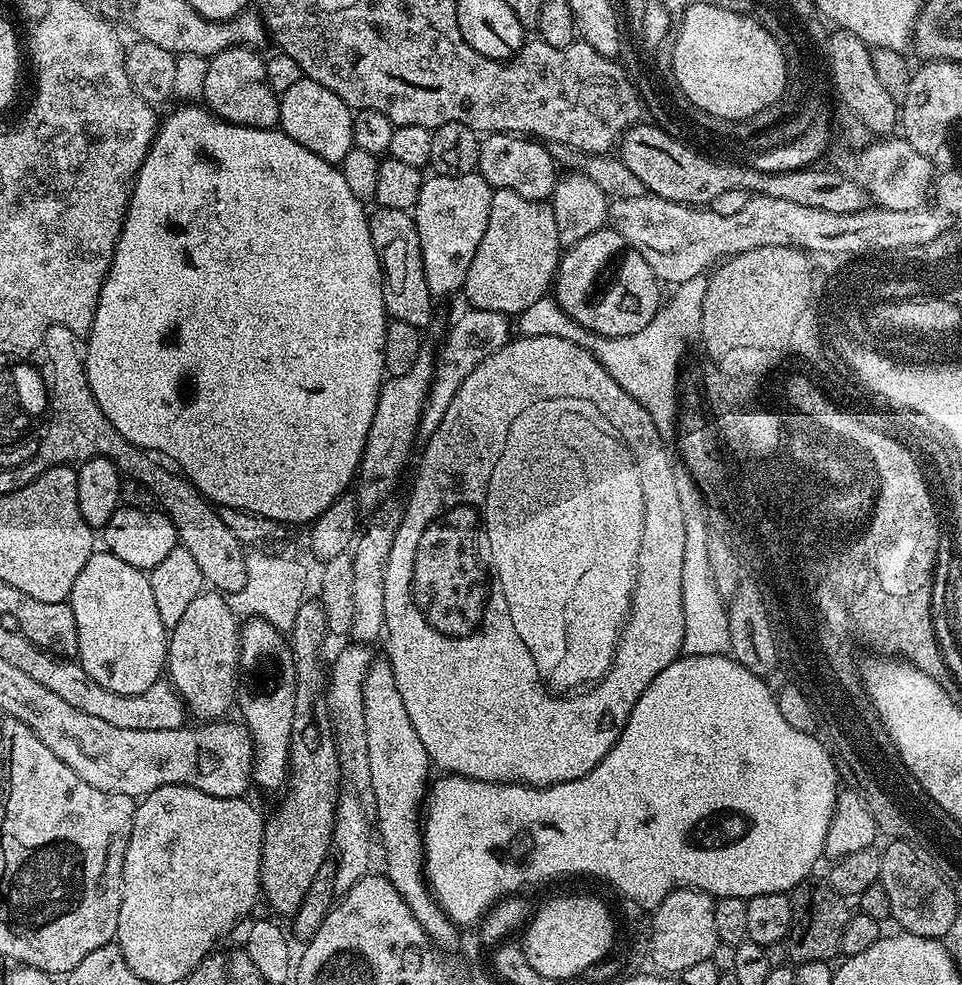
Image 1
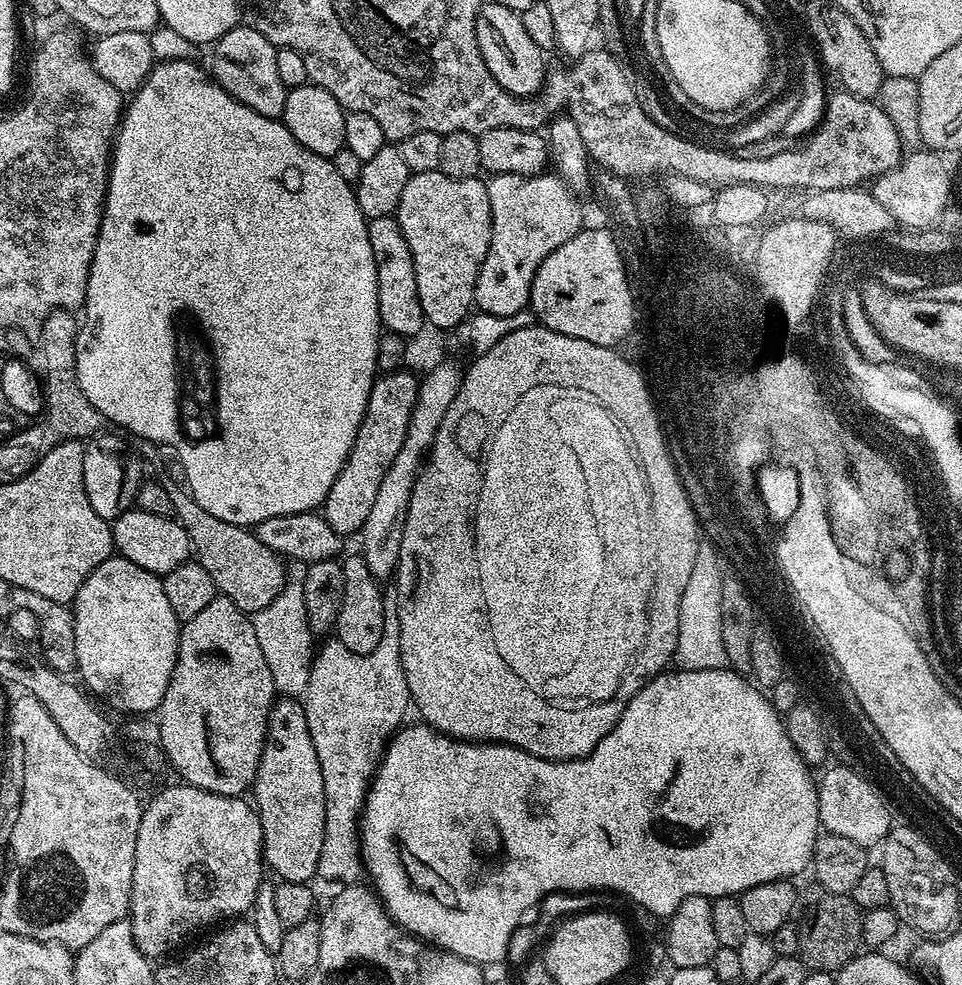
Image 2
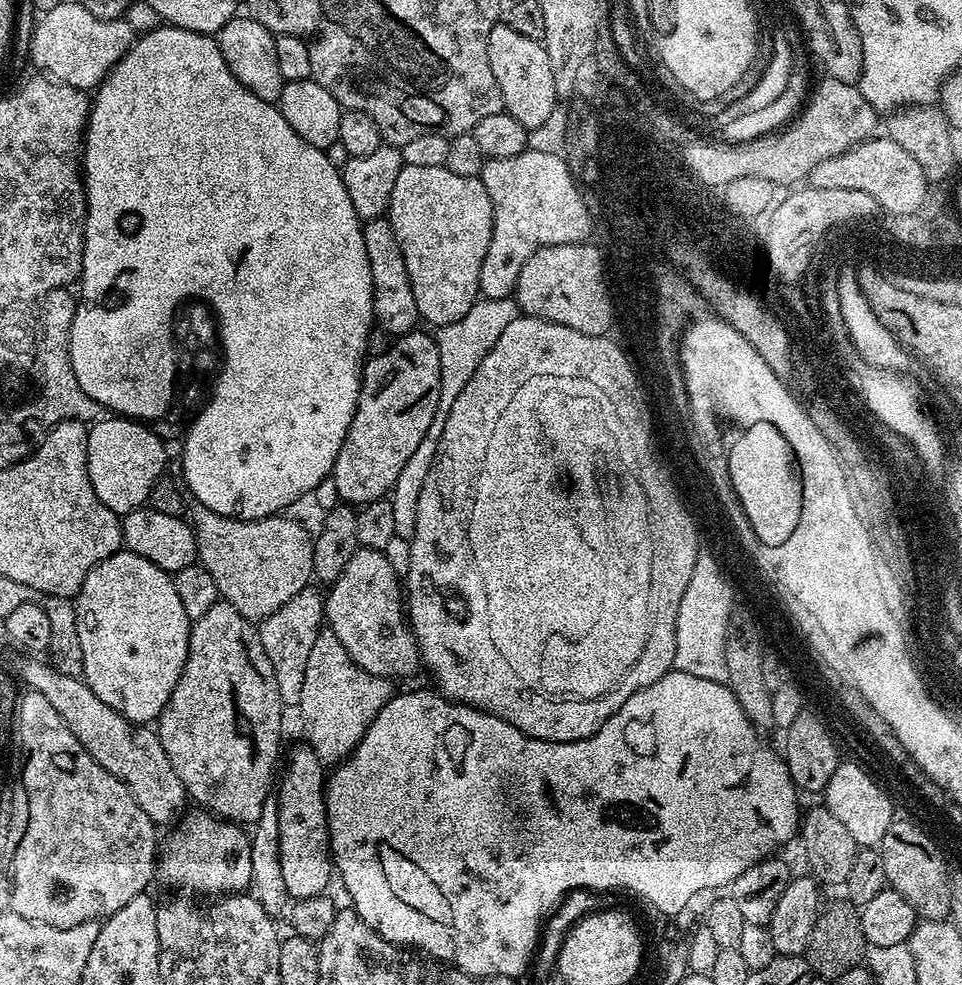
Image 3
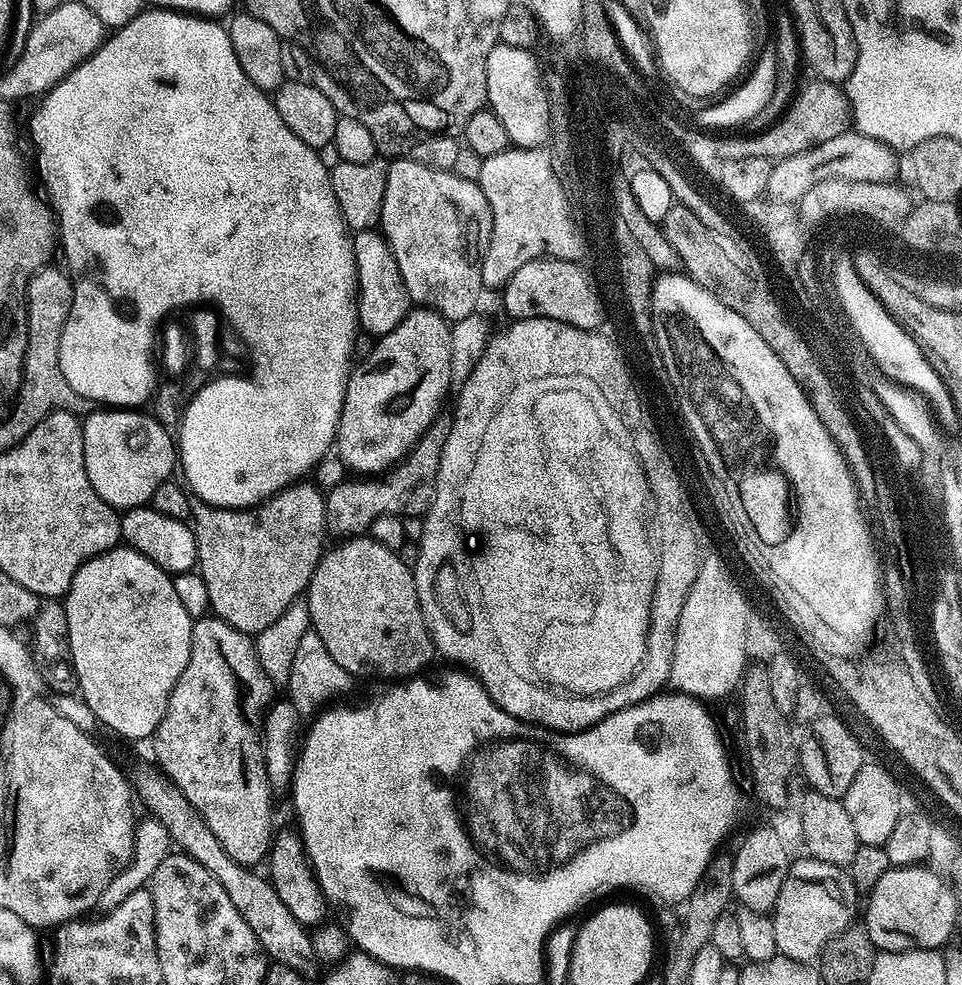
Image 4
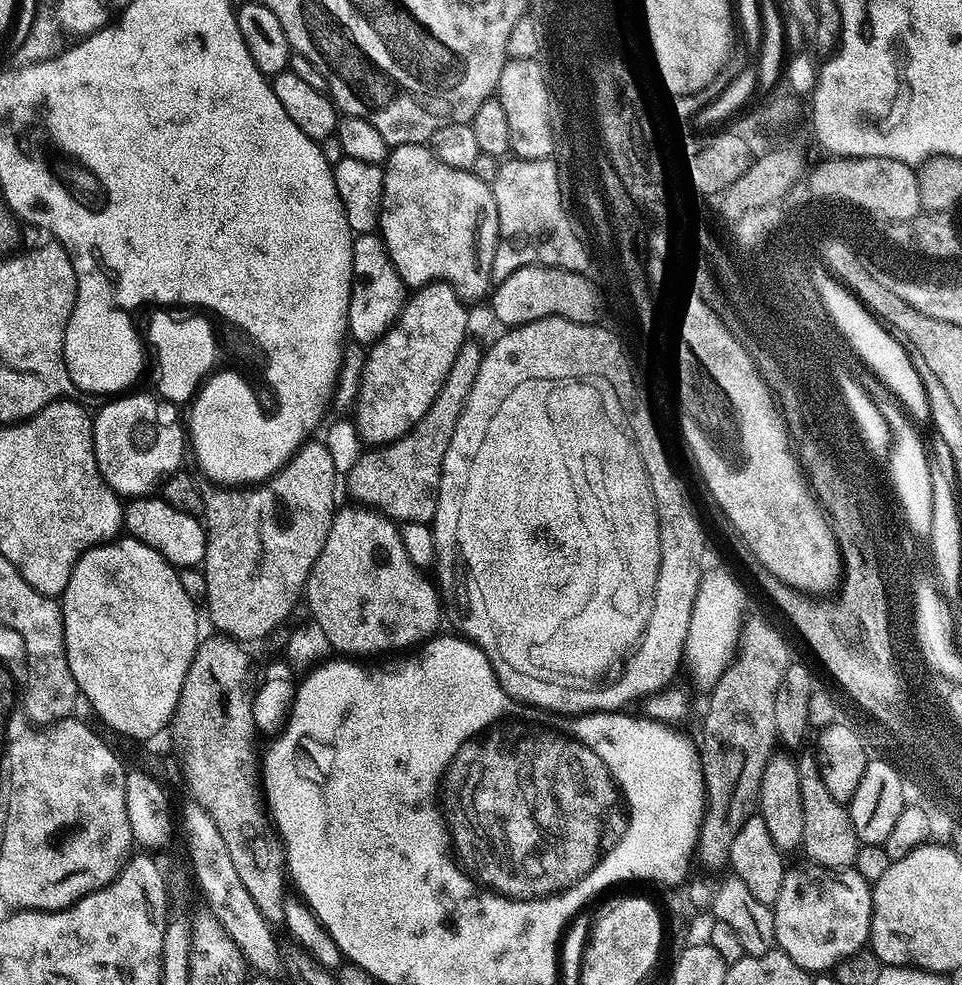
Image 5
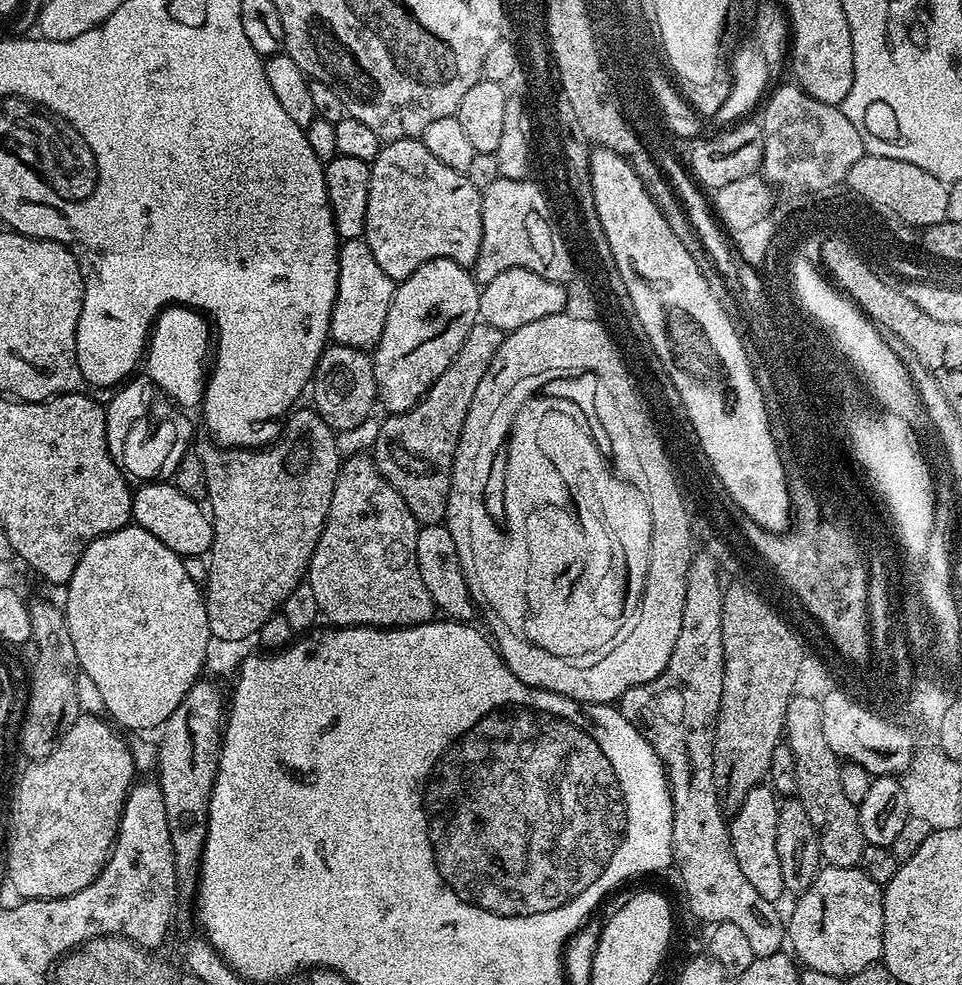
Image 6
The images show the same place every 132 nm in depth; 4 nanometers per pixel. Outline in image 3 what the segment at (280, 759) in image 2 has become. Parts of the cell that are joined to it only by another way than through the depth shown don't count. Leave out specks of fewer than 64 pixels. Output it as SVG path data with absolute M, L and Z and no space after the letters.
M300 742L300 745L293 750L288 756L288 765L284 768L284 777L279 777L278 788L280 784L280 792L276 796L278 802L278 846L280 847L280 857L282 858L282 878L286 882L286 890L288 891L289 897L293 901L305 900L306 898L314 898L315 896L325 895L329 891L328 883L334 880L334 865L330 859L330 849L328 846L328 811L324 805L324 794L326 791L326 768L320 760L315 750L308 746L307 743Z

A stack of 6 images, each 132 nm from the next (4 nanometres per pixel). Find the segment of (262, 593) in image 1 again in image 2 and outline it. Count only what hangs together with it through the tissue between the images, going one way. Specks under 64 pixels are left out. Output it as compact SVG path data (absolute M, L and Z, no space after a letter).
M289 579L278 598L269 606L253 613L255 634L262 649L262 656L270 668L279 695L288 698L301 697L309 682L310 665L314 657L314 637L306 618L304 583L301 579Z

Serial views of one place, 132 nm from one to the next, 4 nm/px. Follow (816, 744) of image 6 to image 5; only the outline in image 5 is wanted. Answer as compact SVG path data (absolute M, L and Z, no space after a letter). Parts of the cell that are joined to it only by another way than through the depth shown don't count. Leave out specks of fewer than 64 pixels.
M815 755L799 757L796 760L796 769L798 786L802 786L802 818L806 818L802 852L812 859L809 861L817 868L851 869L855 865L861 843L856 839L856 831L848 817L847 807L839 804L831 796L830 790L826 790L826 782L822 782Z

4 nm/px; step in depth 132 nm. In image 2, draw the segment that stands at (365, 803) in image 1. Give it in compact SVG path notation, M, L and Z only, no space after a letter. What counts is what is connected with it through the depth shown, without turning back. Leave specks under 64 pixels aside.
M394 594L385 595L383 606L383 632L382 638L379 640L378 646L369 654L355 654L354 650L350 650L340 640L335 638L327 639L326 643L321 649L317 649L313 657L312 665L310 665L309 682L304 693L303 705L304 713L307 718L307 725L310 727L311 741L314 742L314 748L317 751L318 762L322 769L323 780L323 796L326 798L326 829L325 837L322 844L322 853L318 862L317 875L326 880L338 882L337 884L355 883L361 879L364 872L362 848L360 845L360 821L363 815L363 808L365 798L368 795L368 787L371 784L371 779L375 775L375 770L380 762L381 757L384 755L384 749L387 748L388 741L392 738L393 734L401 727L404 714L407 708L411 705L411 696L409 694L409 684L406 682L405 668L401 660L401 616L400 616L400 603Z

